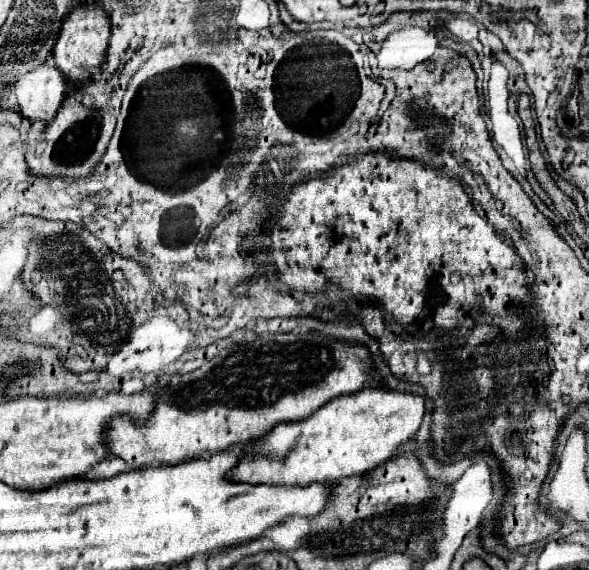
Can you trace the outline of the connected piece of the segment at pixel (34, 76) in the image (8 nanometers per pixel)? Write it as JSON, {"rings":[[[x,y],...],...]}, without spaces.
{"rings":[[[46,60],[34,72],[16,82],[14,92],[24,120],[50,124],[68,94],[68,82],[62,78],[54,62]]]}

